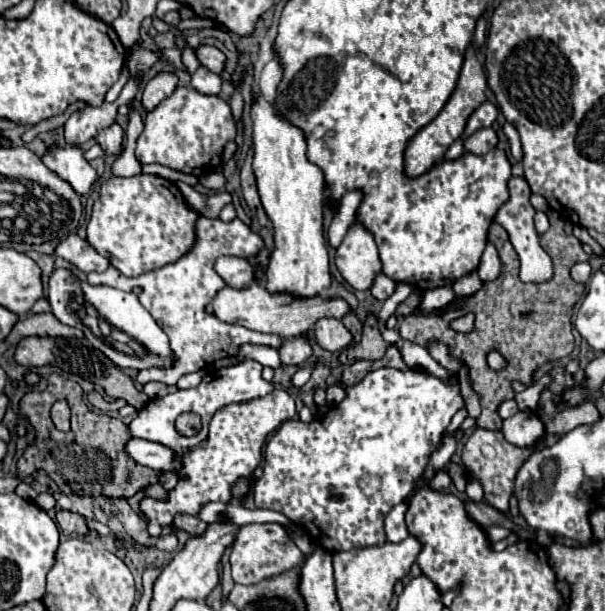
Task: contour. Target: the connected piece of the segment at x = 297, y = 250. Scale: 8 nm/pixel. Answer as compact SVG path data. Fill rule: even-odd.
M258 99L252 105L252 125L254 125L254 175L262 207L274 229L274 251L270 253L266 269L266 289L270 293L290 293L292 297L318 297L324 289L330 287L330 265L328 265L328 247L324 237L324 173L306 159L306 141L300 129L284 123L274 105Z

